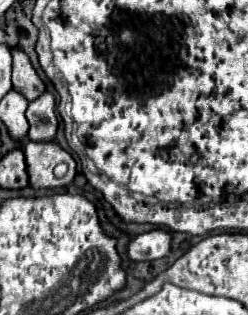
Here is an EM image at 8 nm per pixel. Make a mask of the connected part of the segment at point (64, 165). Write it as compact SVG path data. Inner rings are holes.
M34 142L24 146L30 186L56 188L70 184L76 174L74 158L58 142Z

